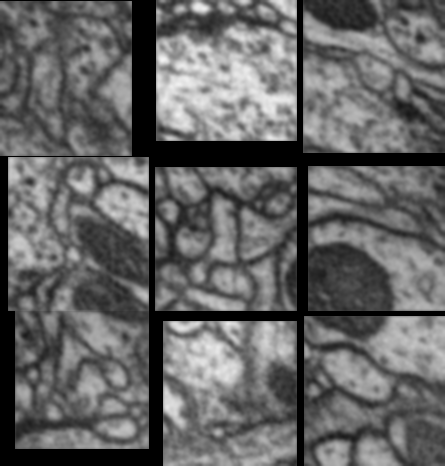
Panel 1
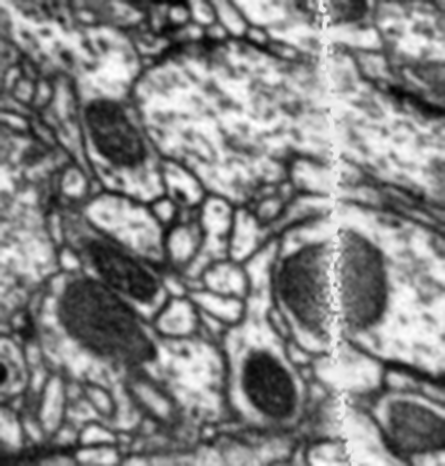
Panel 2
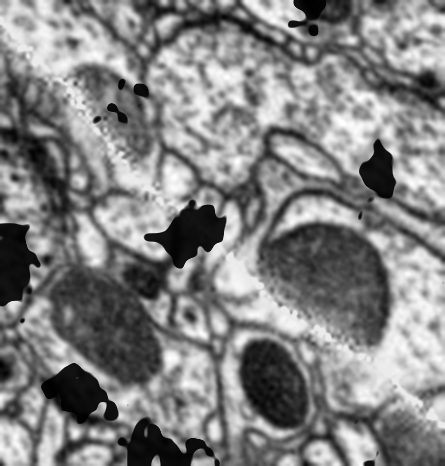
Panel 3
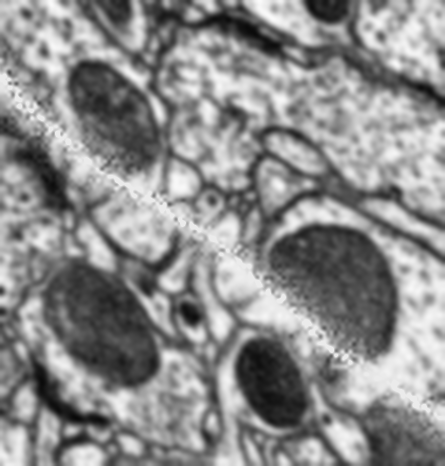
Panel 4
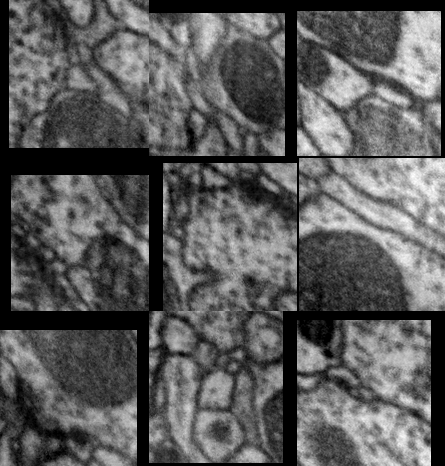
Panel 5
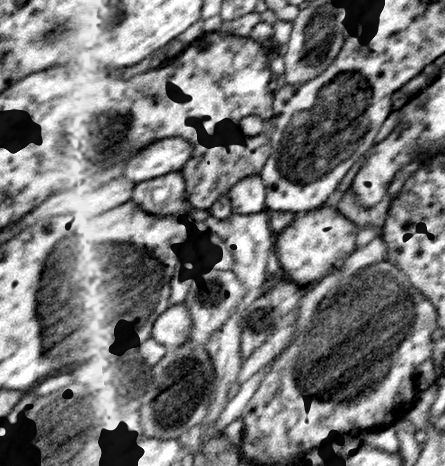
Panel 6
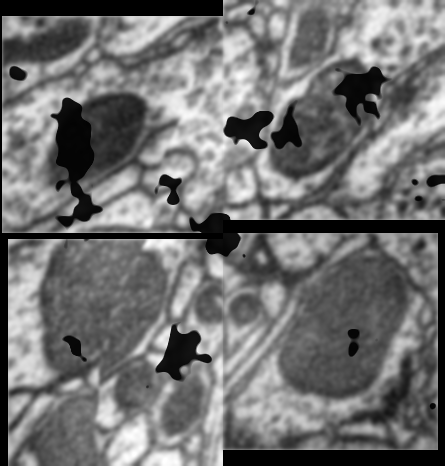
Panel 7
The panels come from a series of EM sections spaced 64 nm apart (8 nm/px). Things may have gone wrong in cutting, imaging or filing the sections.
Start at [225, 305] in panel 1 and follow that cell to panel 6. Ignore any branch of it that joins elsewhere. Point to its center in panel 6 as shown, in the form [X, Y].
[170, 328]

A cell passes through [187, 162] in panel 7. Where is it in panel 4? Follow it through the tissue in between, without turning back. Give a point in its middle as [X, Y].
[308, 161]

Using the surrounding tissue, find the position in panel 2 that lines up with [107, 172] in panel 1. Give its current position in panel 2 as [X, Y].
[99, 181]

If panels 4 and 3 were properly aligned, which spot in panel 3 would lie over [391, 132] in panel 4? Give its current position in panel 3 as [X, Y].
[388, 129]

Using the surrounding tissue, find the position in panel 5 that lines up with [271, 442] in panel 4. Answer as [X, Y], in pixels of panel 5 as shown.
[254, 140]

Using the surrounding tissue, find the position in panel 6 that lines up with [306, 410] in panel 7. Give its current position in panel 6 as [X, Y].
[317, 422]

